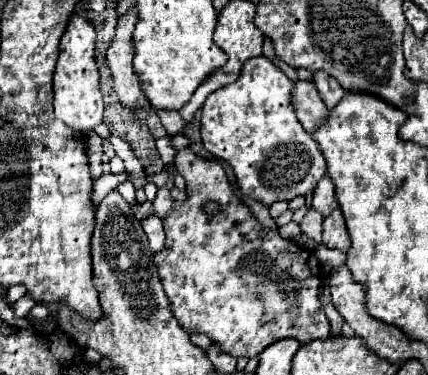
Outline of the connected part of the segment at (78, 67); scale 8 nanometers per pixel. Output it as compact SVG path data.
M71 16L59 44L59 60L53 76L55 116L77 132L89 132L103 120L103 94L99 90L99 72L95 62L95 28L81 16Z

